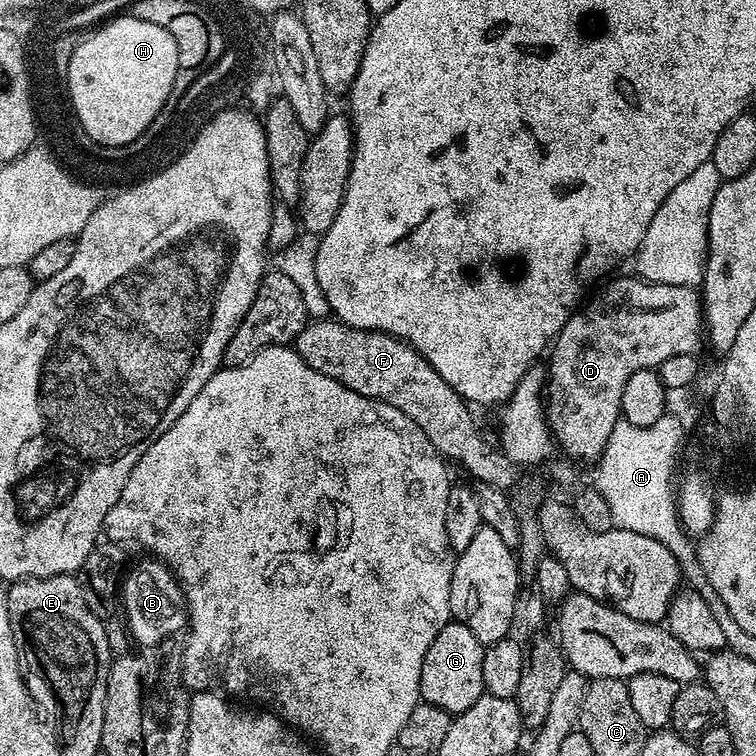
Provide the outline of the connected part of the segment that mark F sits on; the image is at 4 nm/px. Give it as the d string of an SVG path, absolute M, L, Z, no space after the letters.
M316 318L300 331L294 347L302 362L318 370L318 374L326 374L326 378L334 378L334 382L366 398L381 400L394 406L394 410L402 410L402 414L430 438L440 455L449 461L457 460L472 474L473 481L505 490L515 489L521 483L521 465L506 458L493 441L491 444L484 440L476 429L473 409L461 400L454 386L426 362L421 352L416 352L412 345L397 336L355 328L335 318Z

